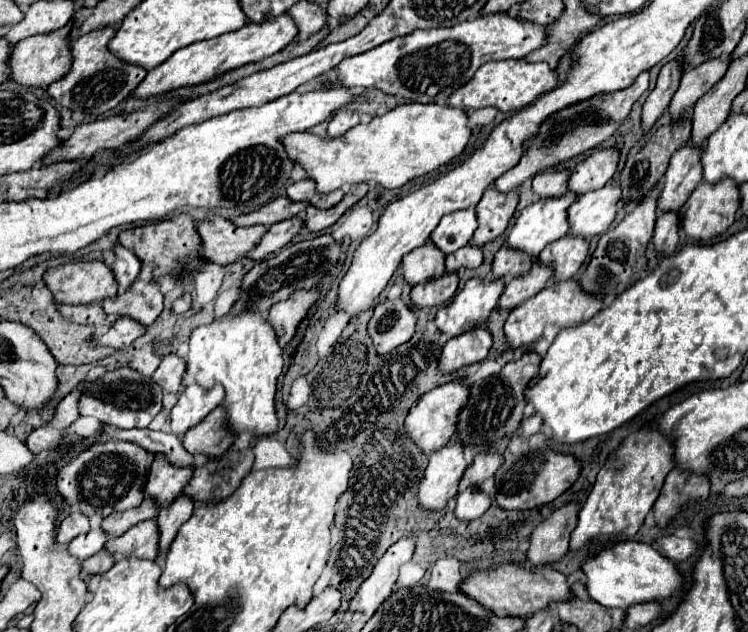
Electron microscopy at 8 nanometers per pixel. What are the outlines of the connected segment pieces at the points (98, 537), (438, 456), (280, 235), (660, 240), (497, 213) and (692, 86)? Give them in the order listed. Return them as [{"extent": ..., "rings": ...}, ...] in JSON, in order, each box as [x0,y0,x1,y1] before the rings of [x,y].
[{"extent":[69,526,109,560],"rings":[[[99,526],[97,528],[91,528],[85,536],[81,536],[79,540],[73,540],[69,544],[69,552],[81,560],[87,560],[89,556],[97,554],[105,542],[109,540],[109,534],[105,534],[105,530],[101,530]]]},{"extent":[419,442,467,510],"rings":[[[449,442],[429,458],[425,478],[419,486],[419,502],[425,510],[439,510],[459,492],[459,480],[467,468],[461,442]]]},{"extent":[247,216,303,260],"rings":[[[299,216],[295,218],[289,218],[289,220],[283,220],[283,222],[277,222],[273,226],[267,228],[267,232],[261,236],[261,242],[259,246],[253,248],[253,252],[249,252],[247,256],[251,260],[263,260],[265,256],[281,250],[295,234],[299,234],[303,230],[303,220]]]},{"extent":[653,210,679,256],"rings":[[[675,210],[673,212],[661,212],[657,216],[653,244],[665,256],[669,256],[677,250],[677,244],[679,244],[679,212],[675,212]]]},{"extent":[471,186,519,246],"rings":[[[489,186],[485,190],[483,198],[477,204],[477,218],[479,218],[479,228],[475,230],[471,244],[483,246],[489,240],[497,238],[501,232],[505,232],[515,208],[519,202],[519,190],[511,192],[499,192]]]},{"extent":[669,54,731,120],"rings":[[[729,54],[717,56],[683,74],[681,86],[669,104],[669,112],[673,120],[677,120],[689,106],[693,106],[701,98],[701,94],[705,94],[705,90],[709,90],[715,82],[719,82],[725,76],[729,60],[731,60]]]}]

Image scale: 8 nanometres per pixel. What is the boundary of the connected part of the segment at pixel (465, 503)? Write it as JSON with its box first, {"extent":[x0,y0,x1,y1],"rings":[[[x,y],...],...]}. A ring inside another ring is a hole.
{"extent":[455,486,491,520],"rings":[[[469,486],[467,490],[457,494],[457,506],[455,506],[455,514],[457,518],[463,520],[475,520],[479,516],[483,516],[483,512],[489,508],[491,500],[485,492],[481,492],[477,486]]]}

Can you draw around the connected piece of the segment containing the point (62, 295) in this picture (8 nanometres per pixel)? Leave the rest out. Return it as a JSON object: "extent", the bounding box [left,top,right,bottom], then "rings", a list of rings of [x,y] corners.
{"extent":[43,262,117,304],"rings":[[[67,262],[55,268],[49,268],[43,274],[47,288],[53,292],[57,304],[91,304],[93,300],[113,298],[117,294],[117,280],[113,278],[111,268],[105,262]]]}

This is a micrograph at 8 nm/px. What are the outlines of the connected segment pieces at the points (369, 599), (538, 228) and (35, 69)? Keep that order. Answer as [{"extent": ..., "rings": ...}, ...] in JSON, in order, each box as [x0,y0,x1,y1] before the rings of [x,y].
[{"extent":[351,538,415,616],"rings":[[[401,538],[397,540],[377,562],[371,576],[359,586],[357,594],[351,600],[351,610],[361,610],[367,616],[373,616],[377,606],[391,594],[393,584],[397,582],[399,568],[411,560],[415,552],[415,540],[413,538]]]},{"extent":[507,192,577,256],"rings":[[[565,192],[559,198],[541,198],[531,202],[519,214],[507,244],[537,256],[547,244],[563,238],[569,232],[567,208],[577,200],[575,192]]]},{"extent":[9,20,73,88],"rings":[[[73,20],[51,34],[37,34],[17,42],[9,60],[11,78],[17,80],[21,86],[37,86],[37,88],[47,88],[57,78],[63,78],[69,72],[69,66],[73,62],[71,44],[69,44],[71,26],[73,26]]]}]

